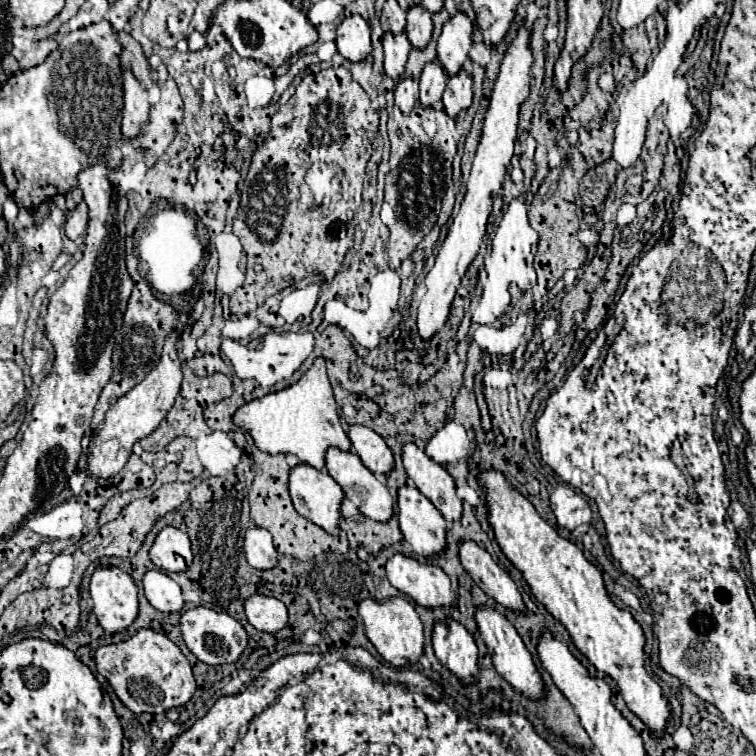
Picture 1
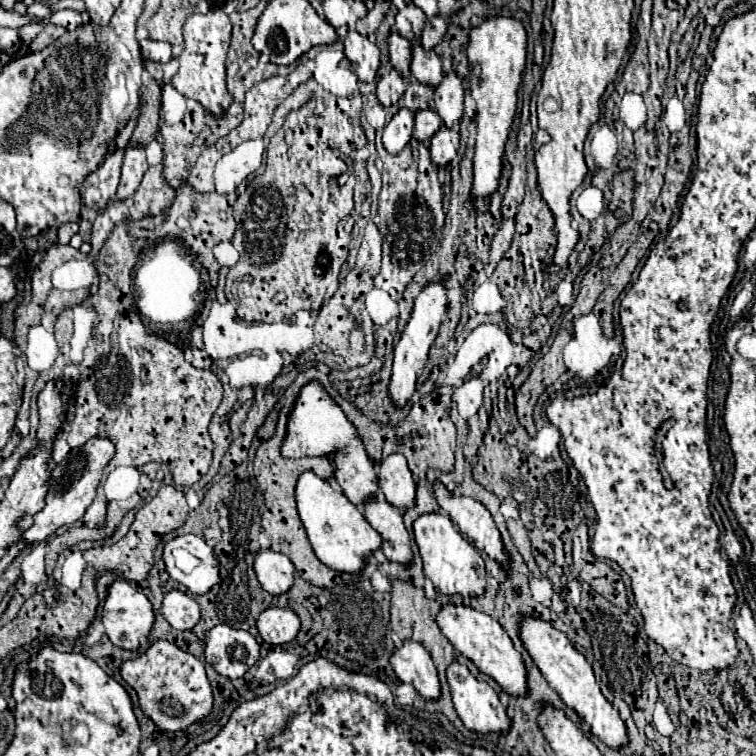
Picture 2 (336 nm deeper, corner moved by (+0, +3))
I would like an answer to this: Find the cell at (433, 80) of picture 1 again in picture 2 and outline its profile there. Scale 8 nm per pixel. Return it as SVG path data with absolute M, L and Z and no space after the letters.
M433 109L427 111L417 111L415 113L415 129L413 129L413 139L425 143L429 141L437 129L441 127L441 119L437 117L437 113Z

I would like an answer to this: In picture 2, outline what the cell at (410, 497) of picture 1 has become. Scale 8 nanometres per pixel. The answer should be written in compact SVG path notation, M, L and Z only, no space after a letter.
M425 513L413 523L415 541L419 553L423 557L425 577L433 581L433 585L443 595L461 595L461 597L481 597L485 593L485 565L481 555L473 545L469 545L461 533L455 529L451 519L443 513Z

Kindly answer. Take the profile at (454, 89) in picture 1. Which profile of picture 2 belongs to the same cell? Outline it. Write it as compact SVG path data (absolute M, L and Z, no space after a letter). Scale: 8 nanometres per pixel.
M441 125L441 129L429 141L429 151L433 157L433 165L445 167L449 165L459 149L459 131Z

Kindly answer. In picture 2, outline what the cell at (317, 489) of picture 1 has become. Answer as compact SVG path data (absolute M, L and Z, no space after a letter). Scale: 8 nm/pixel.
M305 471L299 477L299 481L297 481L297 507L299 507L299 517L301 517L303 525L305 525L305 531L307 531L307 537L309 537L309 543L311 543L315 555L329 569L335 569L335 571L341 571L341 573L359 575L363 571L363 567L365 567L367 557L373 555L373 551L377 551L381 547L381 535L365 521L363 513L343 493L337 493L329 485L329 481L319 479L311 471Z

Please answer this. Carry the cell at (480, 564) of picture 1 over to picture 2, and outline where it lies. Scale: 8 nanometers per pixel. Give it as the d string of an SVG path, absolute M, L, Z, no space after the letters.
M535 617L521 619L521 637L523 637L525 649L533 657L535 665L541 669L541 673L547 679L547 683L551 685L551 689L557 691L561 701L583 719L583 731L587 735L599 737L601 743L605 743L609 749L623 749L629 743L627 727L625 727L619 711L603 697L603 693L595 681L591 665L569 643L569 639L561 631L553 629L547 621L541 621Z

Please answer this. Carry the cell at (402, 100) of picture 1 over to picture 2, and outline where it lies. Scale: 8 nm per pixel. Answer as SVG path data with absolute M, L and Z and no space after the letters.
M399 109L399 113L393 115L393 119L387 123L381 139L385 149L397 155L409 143L411 133L413 133L413 113L409 109Z

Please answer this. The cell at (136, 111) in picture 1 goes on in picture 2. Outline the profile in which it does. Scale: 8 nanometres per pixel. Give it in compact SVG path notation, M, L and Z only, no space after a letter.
M127 145L123 169L121 169L121 181L119 181L117 195L115 195L119 201L123 201L125 197L131 197L137 191L137 185L141 183L145 169L149 169L147 159L145 159L145 149Z

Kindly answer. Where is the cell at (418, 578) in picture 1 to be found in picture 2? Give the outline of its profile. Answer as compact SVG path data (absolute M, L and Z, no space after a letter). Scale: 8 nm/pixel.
M445 605L441 609L439 617L437 617L437 623L439 623L443 635L453 643L457 653L471 659L481 673L495 679L497 685L507 695L511 695L511 697L527 697L529 685L527 685L527 669L525 669L525 663L523 663L523 657L513 647L509 635L505 633L505 629L495 619L491 619L487 613L475 611L471 607Z

